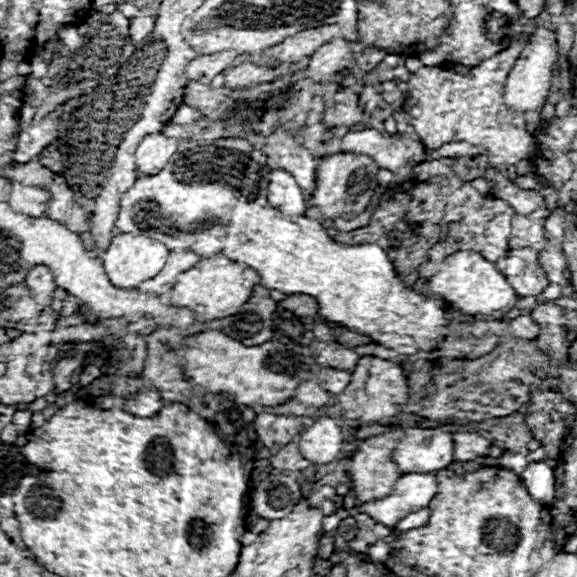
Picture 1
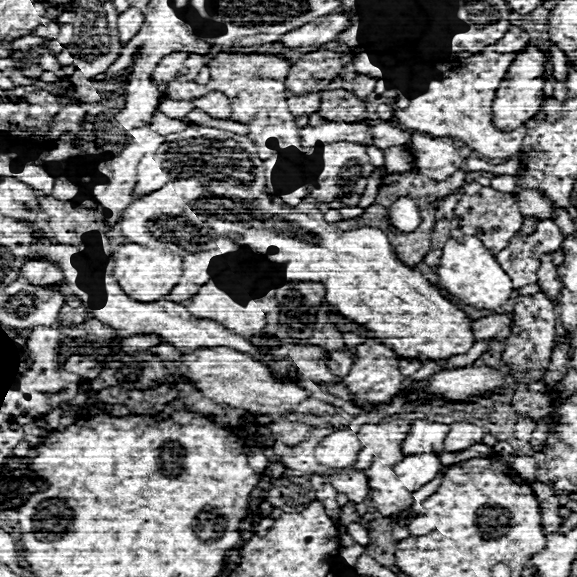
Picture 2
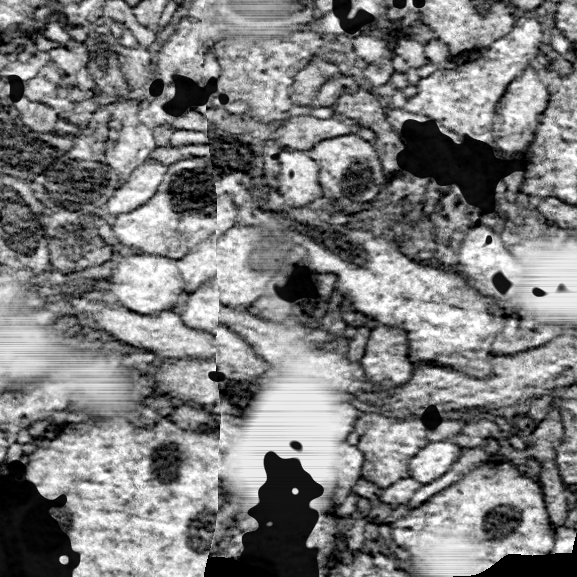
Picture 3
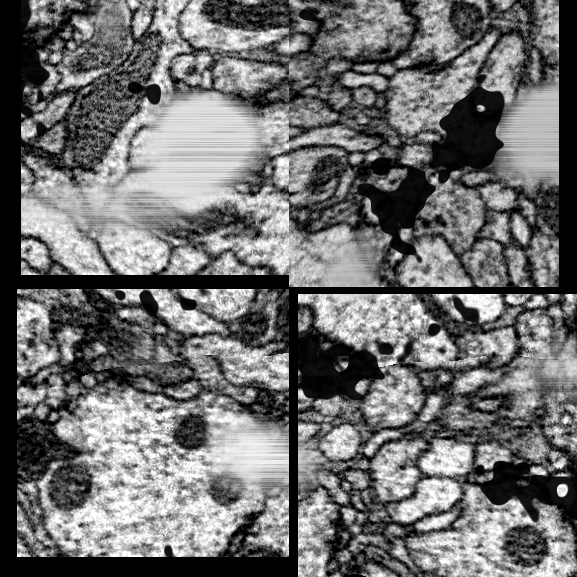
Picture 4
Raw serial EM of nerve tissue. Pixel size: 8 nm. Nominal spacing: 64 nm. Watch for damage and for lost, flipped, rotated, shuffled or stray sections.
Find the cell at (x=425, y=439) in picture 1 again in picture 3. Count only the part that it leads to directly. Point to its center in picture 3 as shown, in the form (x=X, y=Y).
(x=444, y=431)

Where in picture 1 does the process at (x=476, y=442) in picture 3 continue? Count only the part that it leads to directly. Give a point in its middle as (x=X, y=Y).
(x=467, y=446)

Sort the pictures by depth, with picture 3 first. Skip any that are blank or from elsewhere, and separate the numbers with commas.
3, 2, 4, 1

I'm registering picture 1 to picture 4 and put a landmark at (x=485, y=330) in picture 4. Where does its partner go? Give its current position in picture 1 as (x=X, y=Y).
(x=500, y=320)

